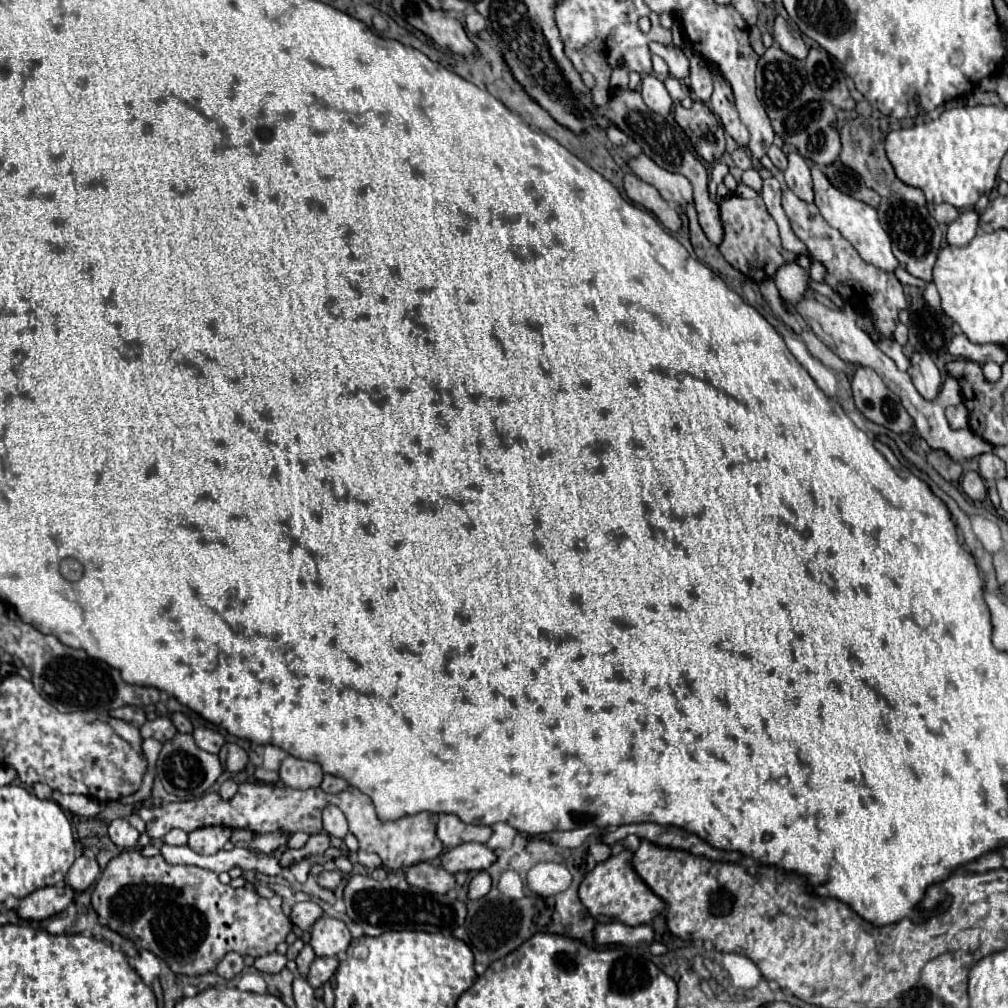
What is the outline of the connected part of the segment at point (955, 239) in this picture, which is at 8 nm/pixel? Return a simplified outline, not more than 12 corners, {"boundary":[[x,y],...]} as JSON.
{"boundary":[[965,210],[949,224],[947,242],[967,246],[979,228],[979,214]]}

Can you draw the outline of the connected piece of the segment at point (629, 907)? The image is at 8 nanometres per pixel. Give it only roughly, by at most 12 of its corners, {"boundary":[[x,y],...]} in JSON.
{"boundary":[[631,850],[597,864],[579,898],[593,918],[651,922],[665,902]]}

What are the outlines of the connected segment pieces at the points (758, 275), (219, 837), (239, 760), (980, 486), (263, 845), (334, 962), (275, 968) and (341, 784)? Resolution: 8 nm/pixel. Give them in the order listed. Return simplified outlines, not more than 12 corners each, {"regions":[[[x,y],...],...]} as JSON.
{"regions":[[[761,196],[721,204],[723,258],[763,282],[795,260]],[[205,826],[189,834],[189,848],[215,854],[233,828]],[[227,744],[225,768],[245,770],[249,758],[237,744]],[[967,472],[961,488],[971,500],[987,498],[985,482],[977,472]],[[287,832],[257,834],[249,844],[253,850],[271,854],[285,846]],[[315,958],[307,976],[313,988],[329,982],[339,966],[337,958]],[[277,952],[259,956],[259,972],[277,974],[285,968],[287,958]],[[325,774],[321,788],[329,794],[343,792],[349,784],[343,778]]]}

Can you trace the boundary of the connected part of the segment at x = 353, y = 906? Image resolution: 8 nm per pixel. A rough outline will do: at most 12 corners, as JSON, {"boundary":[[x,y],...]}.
{"boundary":[[401,872],[351,874],[349,918],[367,936],[451,936],[463,902],[419,890]]}

